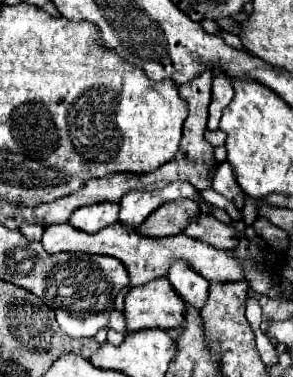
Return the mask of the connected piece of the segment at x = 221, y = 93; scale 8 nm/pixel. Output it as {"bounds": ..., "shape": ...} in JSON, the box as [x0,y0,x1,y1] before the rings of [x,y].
{"bounds":[207,72,233,130],"shape":[[[223,72],[215,74],[215,78],[213,78],[213,98],[211,98],[211,104],[209,104],[209,126],[207,126],[209,130],[217,130],[219,120],[221,120],[221,112],[231,102],[231,98],[233,98],[233,88],[231,88],[227,74],[223,74]]]}

